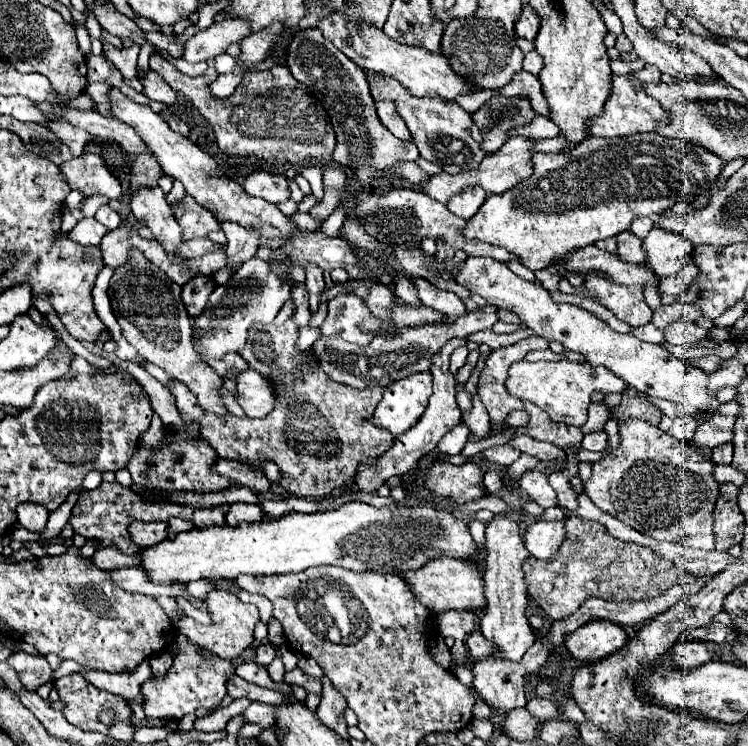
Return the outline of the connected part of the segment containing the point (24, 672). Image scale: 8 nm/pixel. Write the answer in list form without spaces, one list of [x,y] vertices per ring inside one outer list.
[[[17,652],[7,662],[13,664],[13,668],[17,670],[27,690],[37,690],[39,686],[53,680],[53,670],[43,656],[31,656],[25,652]]]

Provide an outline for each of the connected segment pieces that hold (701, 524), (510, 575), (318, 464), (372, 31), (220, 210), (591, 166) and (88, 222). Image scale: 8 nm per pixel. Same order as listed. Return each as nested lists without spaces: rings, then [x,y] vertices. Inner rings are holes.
[[[627,420],[619,426],[619,446],[601,460],[593,462],[593,474],[587,480],[587,496],[603,512],[617,516],[623,524],[643,532],[659,542],[679,542],[691,548],[713,550],[713,508],[719,496],[717,480],[713,478],[713,462],[697,454],[689,444],[663,434],[657,426],[643,420]]]
[[[495,516],[485,530],[487,560],[485,560],[485,598],[487,608],[481,618],[481,634],[497,646],[495,658],[519,662],[523,654],[535,642],[531,626],[527,622],[527,588],[523,580],[521,564],[529,556],[523,546],[519,524],[511,516]]]
[[[289,322],[287,328],[285,326],[271,328],[271,334],[255,332],[251,336],[247,346],[241,350],[241,356],[253,370],[261,372],[261,376],[273,382],[273,392],[277,394],[275,406],[265,418],[253,418],[253,420],[235,418],[235,424],[221,424],[221,418],[209,412],[201,418],[201,436],[219,452],[221,458],[249,462],[251,466],[257,466],[257,458],[273,460],[281,472],[279,484],[287,492],[299,498],[323,498],[329,496],[333,490],[345,488],[347,482],[353,480],[353,476],[357,474],[361,462],[373,466],[375,460],[381,454],[385,454],[395,440],[387,430],[381,430],[373,424],[373,410],[381,400],[383,388],[373,386],[373,388],[357,390],[329,380],[325,372],[319,370],[319,366],[309,366],[307,350],[297,350],[297,338],[299,338],[299,330],[293,322]],[[299,366],[307,366],[307,370],[301,376],[295,376],[295,370]]]
[[[335,12],[323,20],[319,20],[319,28],[323,36],[337,46],[347,58],[351,58],[359,68],[365,72],[383,72],[393,78],[397,78],[407,90],[413,92],[413,96],[425,96],[425,94],[437,94],[445,100],[455,100],[459,94],[473,90],[471,84],[461,80],[441,54],[429,54],[425,48],[401,44],[389,36],[381,28],[373,28],[373,24],[357,24],[355,30],[347,28],[349,20],[345,20],[345,14]]]
[[[111,88],[109,104],[111,104],[109,114],[119,118],[121,122],[133,126],[135,132],[157,154],[157,160],[163,166],[163,170],[167,174],[171,174],[173,178],[179,178],[183,182],[187,194],[193,196],[207,210],[213,210],[217,214],[217,220],[231,220],[231,222],[239,222],[241,226],[259,228],[261,240],[265,240],[269,236],[285,236],[295,230],[295,226],[289,222],[289,218],[277,210],[277,206],[273,206],[261,198],[245,196],[245,190],[241,188],[241,184],[237,180],[231,180],[229,176],[225,176],[221,166],[205,150],[201,150],[191,138],[183,138],[183,136],[175,134],[169,128],[169,124],[159,114],[155,114],[149,106],[137,104],[135,100],[127,98],[119,88]]]
[[[655,132],[631,134],[621,138],[587,138],[577,144],[569,154],[535,154],[535,172],[525,182],[503,194],[487,196],[485,204],[477,210],[477,216],[467,222],[463,236],[487,242],[491,246],[501,246],[529,270],[541,270],[549,266],[549,260],[573,252],[573,248],[583,248],[595,244],[597,240],[617,236],[629,230],[631,220],[639,216],[659,216],[677,202],[691,202],[699,194],[707,192],[721,168],[723,160],[715,154],[673,138],[663,138]]]
[[[83,218],[79,220],[79,224],[69,232],[69,238],[79,242],[81,246],[97,246],[101,242],[101,238],[107,234],[109,230],[97,222],[95,218]]]

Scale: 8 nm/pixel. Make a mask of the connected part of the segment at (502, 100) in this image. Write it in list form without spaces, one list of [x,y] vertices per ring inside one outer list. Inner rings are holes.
[[[495,94],[487,100],[477,112],[471,114],[473,122],[481,130],[481,148],[485,152],[497,152],[505,138],[509,138],[509,130],[529,124],[535,118],[535,110],[531,106],[529,96],[503,96]]]

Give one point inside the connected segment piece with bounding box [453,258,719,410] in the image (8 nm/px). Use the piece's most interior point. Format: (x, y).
(649, 368)

